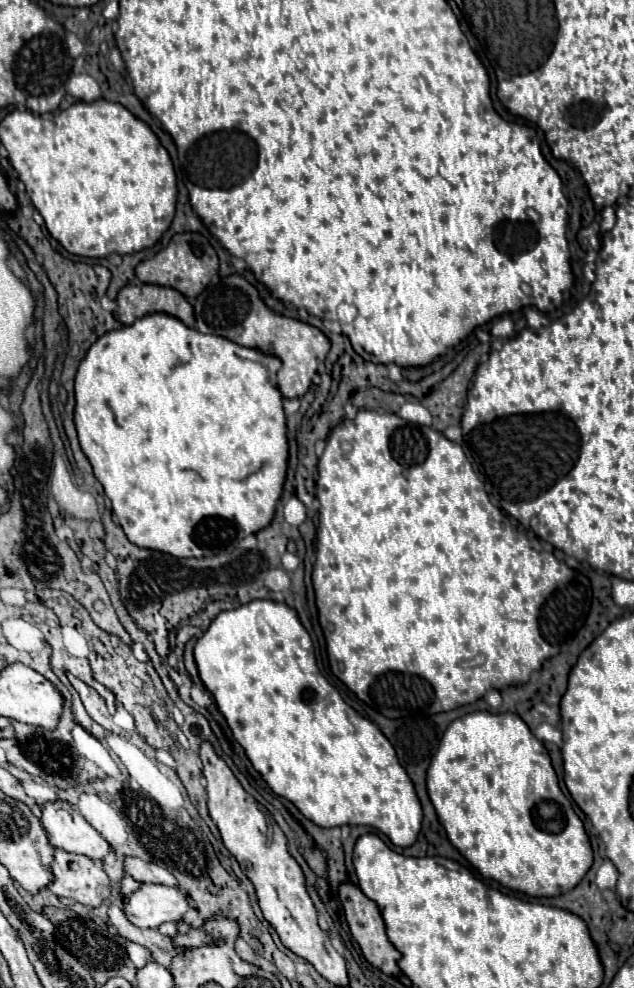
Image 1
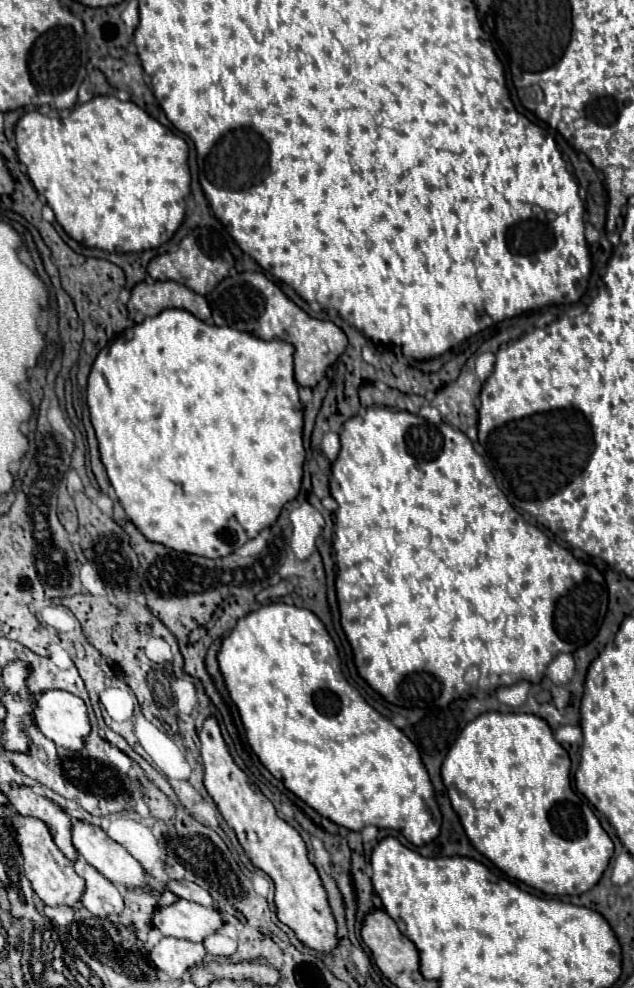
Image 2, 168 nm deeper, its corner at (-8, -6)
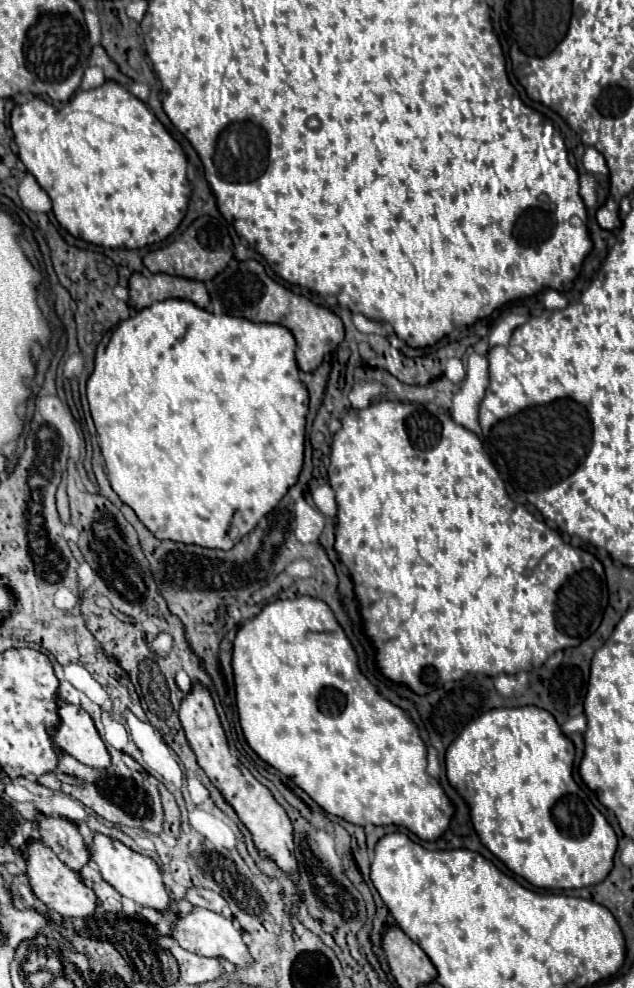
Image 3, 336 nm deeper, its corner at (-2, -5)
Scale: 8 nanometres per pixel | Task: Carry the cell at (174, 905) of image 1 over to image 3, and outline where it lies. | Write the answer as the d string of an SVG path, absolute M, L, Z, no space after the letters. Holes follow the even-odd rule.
M194 907L188 915L178 917L178 921L172 927L172 937L178 941L180 947L198 953L198 955L206 955L206 957L224 957L234 965L248 965L252 963L246 945L242 941L242 933L234 927L234 923L226 917L222 917L220 913L212 913L208 909L200 909Z

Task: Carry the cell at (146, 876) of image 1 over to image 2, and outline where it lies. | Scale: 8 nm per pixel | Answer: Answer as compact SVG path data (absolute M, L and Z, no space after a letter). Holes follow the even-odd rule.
M186 880L168 882L168 890L178 894L184 900L190 900L190 902L196 902L196 904L202 904L202 906L214 906L214 898L210 896L210 892L200 888L194 882L186 882Z

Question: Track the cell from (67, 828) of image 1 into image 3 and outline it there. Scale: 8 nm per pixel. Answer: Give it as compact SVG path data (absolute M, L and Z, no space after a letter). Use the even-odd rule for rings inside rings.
M94 833L92 841L88 843L88 851L92 853L90 861L98 865L98 871L106 883L110 883L120 895L152 909L166 909L170 903L170 895L164 889L160 867L146 855L140 855L132 849L128 849L124 843L110 839L102 833Z

